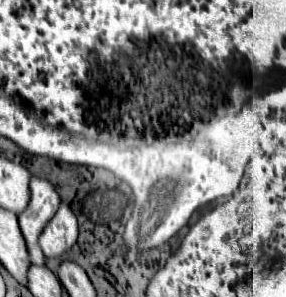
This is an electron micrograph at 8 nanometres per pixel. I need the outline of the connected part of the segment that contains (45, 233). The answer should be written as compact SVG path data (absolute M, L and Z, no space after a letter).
M60 202L58 212L44 226L40 234L40 248L46 258L60 258L64 252L72 248L78 238L78 222L72 210Z

